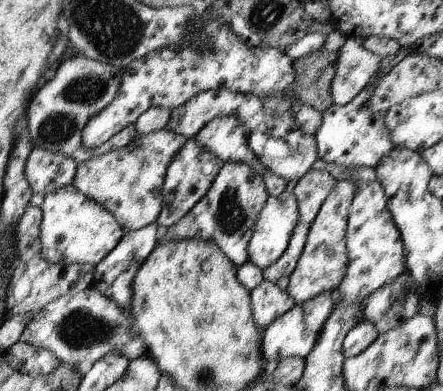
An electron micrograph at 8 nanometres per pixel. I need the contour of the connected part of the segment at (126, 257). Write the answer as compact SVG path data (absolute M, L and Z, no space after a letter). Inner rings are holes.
M157 223L150 224L140 230L126 232L121 243L103 261L96 266L96 278L92 284L102 294L113 299L120 307L131 308L132 303L132 280L144 260L150 256L150 252L157 246L160 240L161 228Z

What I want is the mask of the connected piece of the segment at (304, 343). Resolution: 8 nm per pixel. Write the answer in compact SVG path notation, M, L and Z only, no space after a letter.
M328 290L305 303L298 303L289 313L282 314L282 317L277 321L270 322L270 325L265 329L265 341L262 342L262 357L266 358L267 362L274 360L277 363L289 357L304 359L309 357L313 353L314 346L317 346L318 338L321 337L330 314L333 314L335 305L334 295Z

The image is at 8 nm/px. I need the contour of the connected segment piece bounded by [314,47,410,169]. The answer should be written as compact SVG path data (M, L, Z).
M401 47L398 54L394 56L382 57L381 69L377 74L374 74L369 86L358 94L354 101L349 105L338 106L333 104L329 110L326 110L322 118L321 129L314 138L317 140L317 150L320 159L339 166L352 169L360 166L367 166L377 169L381 162L393 151L395 143L393 142L393 135L385 124L385 114L381 112L370 112L365 109L365 104L370 100L374 94L375 83L392 73L397 65L400 65L406 57L409 56L410 50Z

